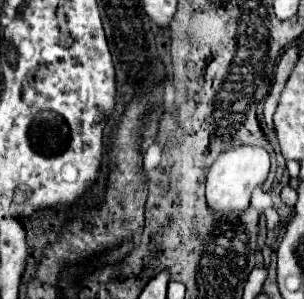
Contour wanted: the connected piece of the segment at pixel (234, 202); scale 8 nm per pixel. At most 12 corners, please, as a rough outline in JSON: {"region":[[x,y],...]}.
{"region":[[250,144],[228,148],[210,166],[208,206],[248,208],[270,156]]}

